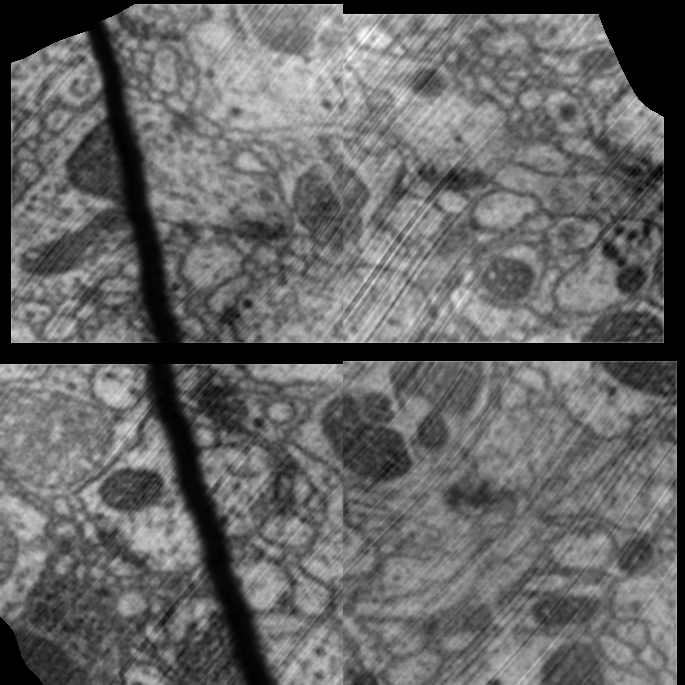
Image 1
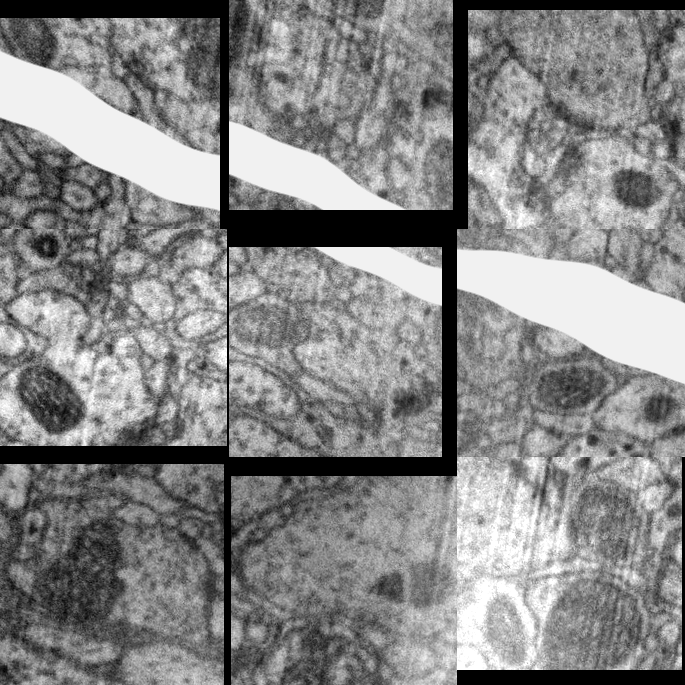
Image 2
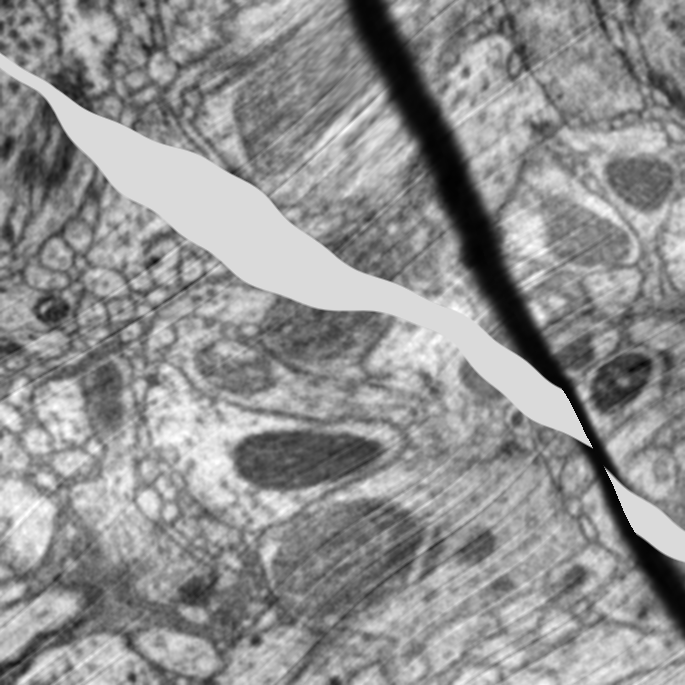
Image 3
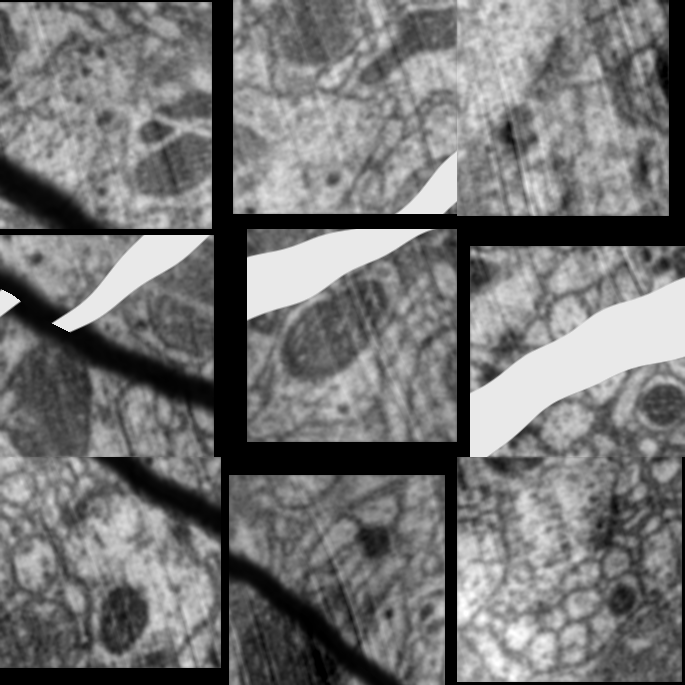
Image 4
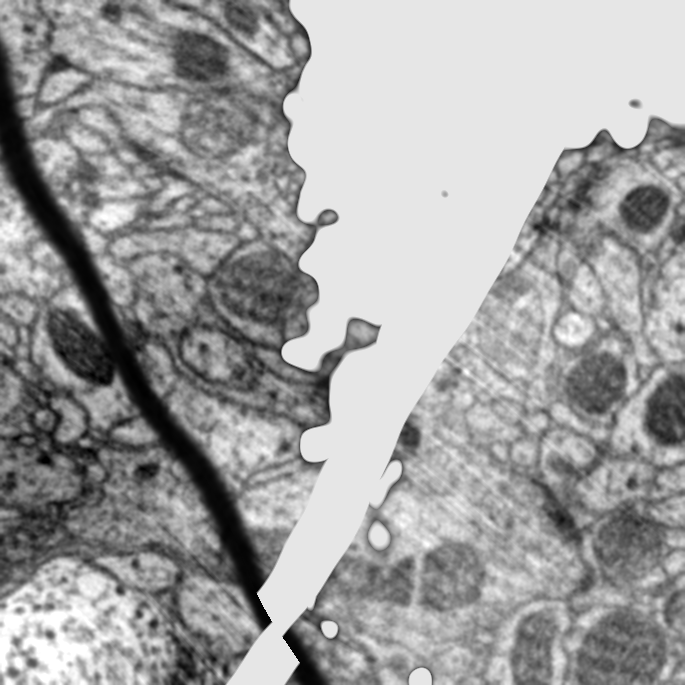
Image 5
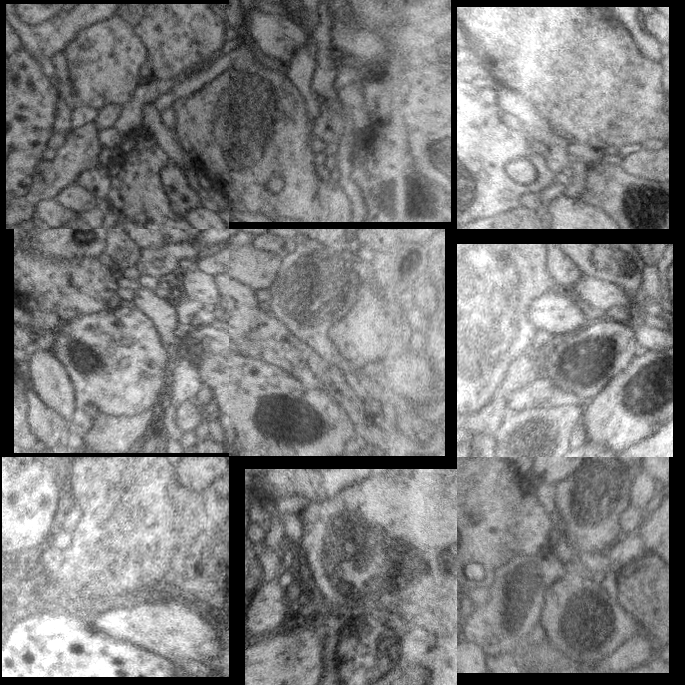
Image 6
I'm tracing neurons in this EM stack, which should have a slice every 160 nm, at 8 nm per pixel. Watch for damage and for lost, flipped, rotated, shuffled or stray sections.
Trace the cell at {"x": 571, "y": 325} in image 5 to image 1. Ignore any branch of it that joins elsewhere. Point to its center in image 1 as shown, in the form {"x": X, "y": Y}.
{"x": 501, "y": 210}

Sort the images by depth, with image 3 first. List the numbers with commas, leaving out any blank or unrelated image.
3, 6, 5, 2, 4, 1

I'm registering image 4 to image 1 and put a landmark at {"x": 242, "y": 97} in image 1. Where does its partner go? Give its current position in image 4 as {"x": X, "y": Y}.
{"x": 39, "y": 275}

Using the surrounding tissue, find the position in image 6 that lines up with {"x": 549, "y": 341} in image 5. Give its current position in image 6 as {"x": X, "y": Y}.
{"x": 531, "y": 318}

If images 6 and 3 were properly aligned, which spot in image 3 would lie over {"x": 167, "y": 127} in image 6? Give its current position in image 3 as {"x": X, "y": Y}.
{"x": 180, "y": 113}

